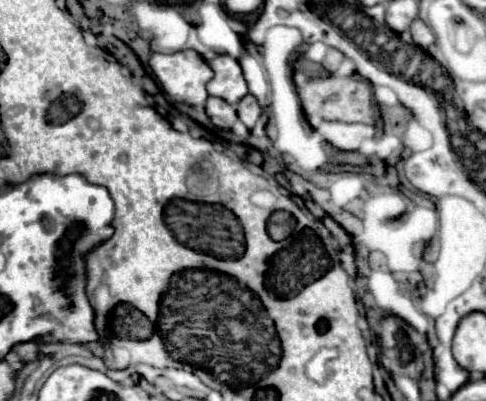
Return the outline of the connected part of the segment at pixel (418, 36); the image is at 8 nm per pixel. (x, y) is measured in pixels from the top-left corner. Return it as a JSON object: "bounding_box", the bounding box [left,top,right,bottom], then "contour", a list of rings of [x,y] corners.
{"bounding_box":[410,19,434,49],"contour":[[[416,19],[416,21],[412,23],[410,33],[412,33],[414,43],[420,45],[422,49],[428,49],[428,47],[434,43],[434,35],[432,35],[432,31],[430,31],[430,29],[426,27],[426,23],[420,21],[420,19]]]}

